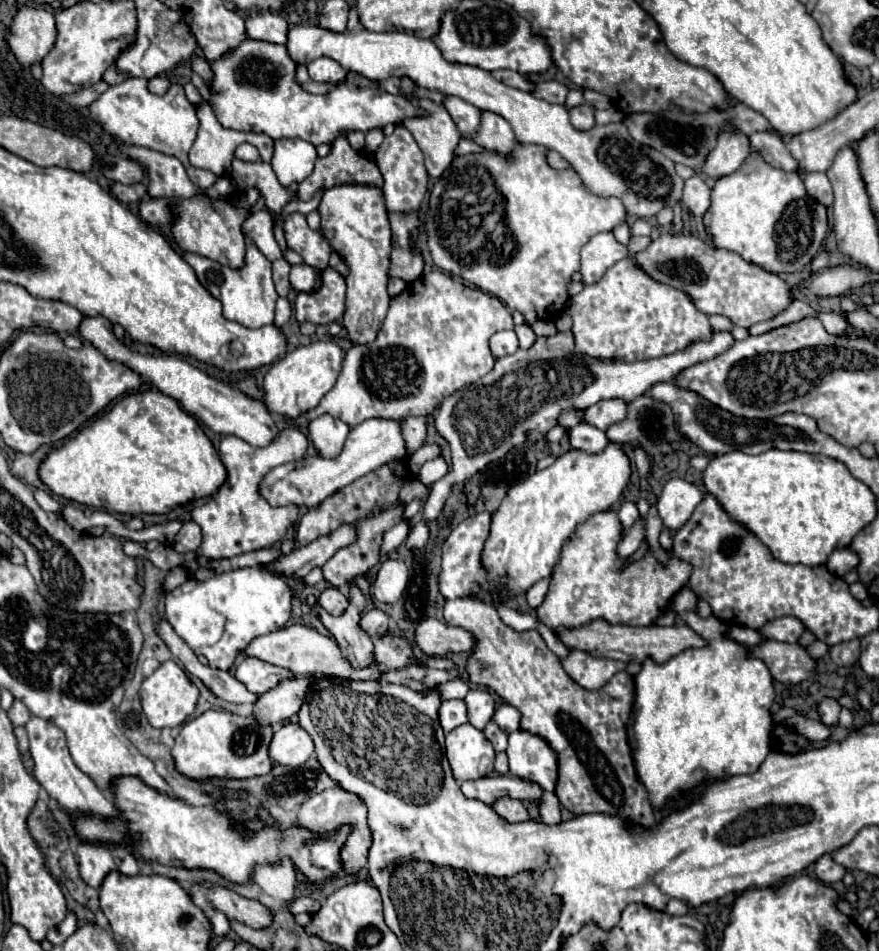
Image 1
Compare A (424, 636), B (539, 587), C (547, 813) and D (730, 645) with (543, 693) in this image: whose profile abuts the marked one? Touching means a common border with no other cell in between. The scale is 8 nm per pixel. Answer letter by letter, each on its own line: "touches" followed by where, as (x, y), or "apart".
A: touches (464, 629)
B: apart
C: touches (557, 798)
D: touches (644, 787)

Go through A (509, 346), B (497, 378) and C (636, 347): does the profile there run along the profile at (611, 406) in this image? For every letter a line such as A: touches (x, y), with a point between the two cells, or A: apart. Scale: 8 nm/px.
A: apart
B: touches (605, 399)
C: apart

